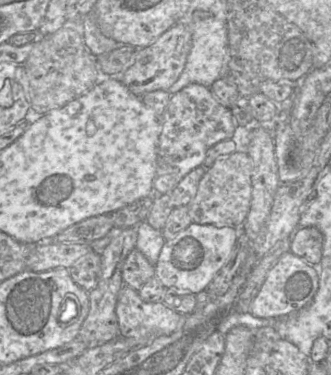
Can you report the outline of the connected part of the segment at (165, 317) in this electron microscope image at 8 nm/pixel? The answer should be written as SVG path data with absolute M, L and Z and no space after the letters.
M123 285L116 305L116 314L119 322L120 336L137 340L137 347L150 344L162 335L169 335L180 328L186 315L181 314L163 302L145 302L141 299L138 291Z

